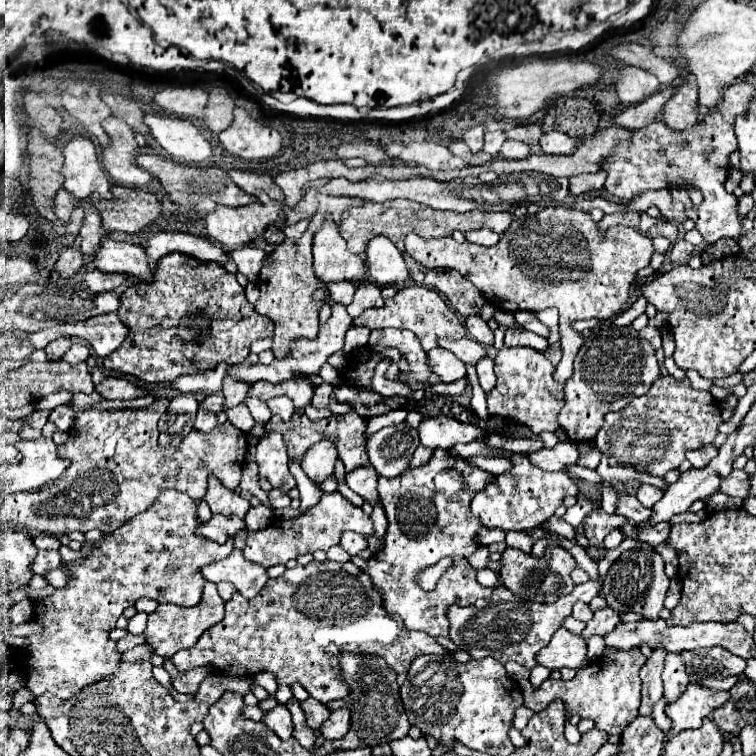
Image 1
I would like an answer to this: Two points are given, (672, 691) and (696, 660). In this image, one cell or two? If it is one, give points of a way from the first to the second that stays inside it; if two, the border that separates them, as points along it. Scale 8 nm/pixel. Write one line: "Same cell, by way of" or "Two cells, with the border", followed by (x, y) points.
Two cells, with the border (680, 654), (682, 656), (682, 659), (684, 660), (686, 673), (689, 675), (690, 681)

